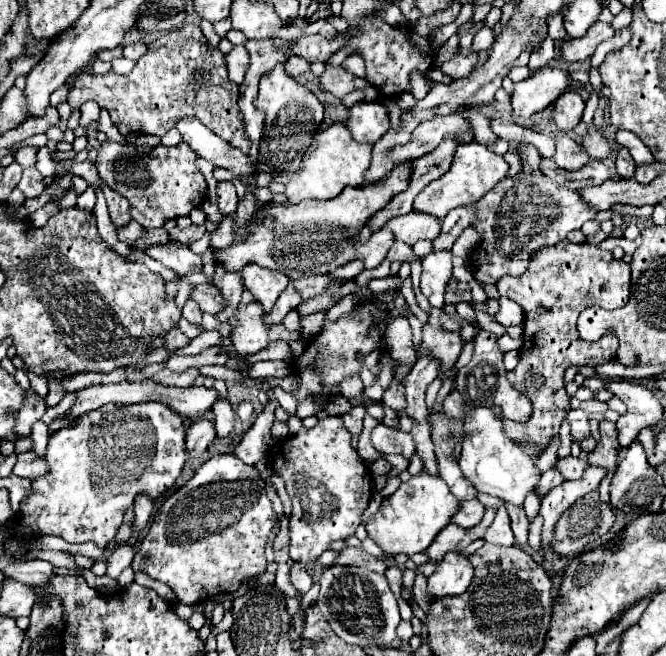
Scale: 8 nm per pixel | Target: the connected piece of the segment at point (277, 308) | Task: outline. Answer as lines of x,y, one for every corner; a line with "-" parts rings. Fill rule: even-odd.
290,282
290,284
286,286
286,290
278,296
274,308
272,308
268,314
262,316
262,318
264,318
264,324
266,324
266,326
272,326
272,324
276,324
276,322
282,322
282,318
284,318
290,310
294,310
300,302
302,302
302,298
300,298
300,294
296,292
294,284

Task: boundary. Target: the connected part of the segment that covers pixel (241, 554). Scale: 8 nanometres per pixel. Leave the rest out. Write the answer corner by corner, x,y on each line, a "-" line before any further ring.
218,454
218,456
212,456
208,462
204,462
204,464
196,470
196,474
194,474
178,492
174,492
172,496
168,496
168,498
158,506
158,510
156,510
154,516
152,516
148,534
142,538
142,542
140,542
138,550
136,550
136,556
134,556
134,560
132,560
132,568
134,568
134,570
144,570
148,576
152,576
152,578
168,584
168,586
176,592
176,596
178,596
178,600
180,600
182,604
196,606
196,604
200,604
200,602
204,602
204,600
210,600
210,598
214,598
214,596
218,596
218,594
222,594
222,592
234,592
234,590
238,590
240,580
242,580
244,576
262,574
262,572
266,570
264,548
266,548
268,532
272,530
274,524
276,524
276,512
274,512
274,508
272,508
272,502
268,500
266,484
264,484
264,480
262,480
260,472
258,472
254,466
248,466
248,464
240,462
234,454

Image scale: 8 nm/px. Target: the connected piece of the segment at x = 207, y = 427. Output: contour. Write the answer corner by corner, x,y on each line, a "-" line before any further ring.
198,418
192,422
186,430
186,448
190,456
200,456
202,452
208,450
210,442
216,438
216,428
214,422
208,418

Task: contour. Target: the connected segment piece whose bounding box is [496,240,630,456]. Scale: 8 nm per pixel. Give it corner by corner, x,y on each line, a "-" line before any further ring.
564,240
562,244
554,244
550,248
538,248
538,252
534,252
534,256
530,258
528,270
522,276
518,276
518,278
504,276
496,282
496,286
498,286
500,296
518,302
524,310
524,344
520,348
520,362
506,376
508,376
508,382
512,384
512,388
516,388
524,396
528,396
532,402
530,418
526,422
504,420
504,430
512,440
526,444
524,450
530,456
538,456
546,450
550,438
554,434
558,434
564,414
570,408
570,398
562,384
564,372
570,366
598,366
598,364
612,362
616,358
616,350
619,347
619,339
616,338
616,335
607,333
598,342
592,342
592,344
584,342
576,332
576,318
584,308
594,306
594,304
604,310
616,310
616,308
626,306
628,294
630,294
630,266
624,260
604,258
602,250
596,248
594,244
586,244
586,242
572,244
572,242

